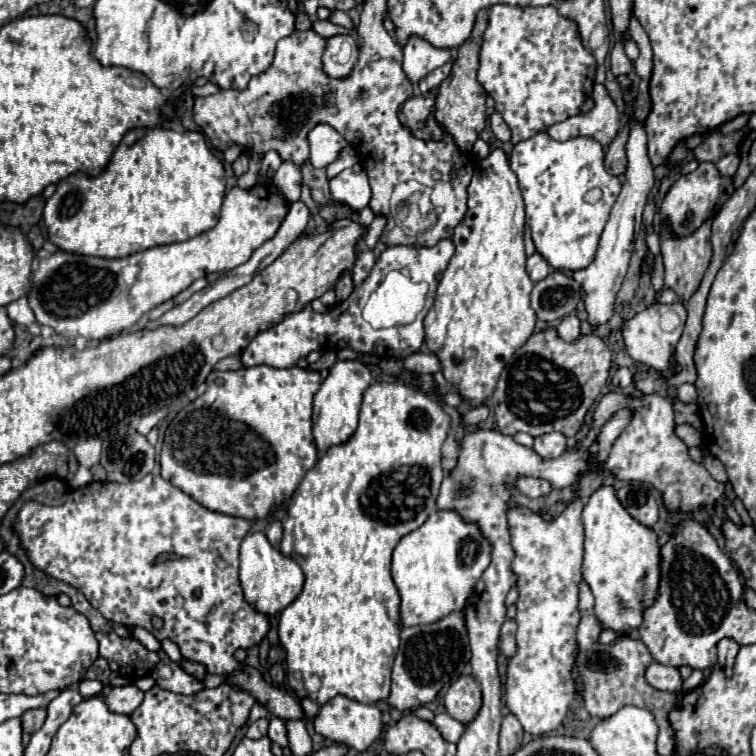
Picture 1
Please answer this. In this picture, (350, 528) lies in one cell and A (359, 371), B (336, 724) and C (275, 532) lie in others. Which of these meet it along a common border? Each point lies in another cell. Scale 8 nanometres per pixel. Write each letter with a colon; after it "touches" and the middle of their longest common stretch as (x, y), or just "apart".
A: touches (357, 423)
B: touches (349, 698)
C: touches (282, 532)

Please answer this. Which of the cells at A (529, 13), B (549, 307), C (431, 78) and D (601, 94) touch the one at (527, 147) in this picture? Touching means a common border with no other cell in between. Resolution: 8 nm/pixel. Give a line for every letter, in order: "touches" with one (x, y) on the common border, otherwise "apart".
A: touches (531, 136)
B: touches (561, 271)
C: apart
D: touches (574, 137)

